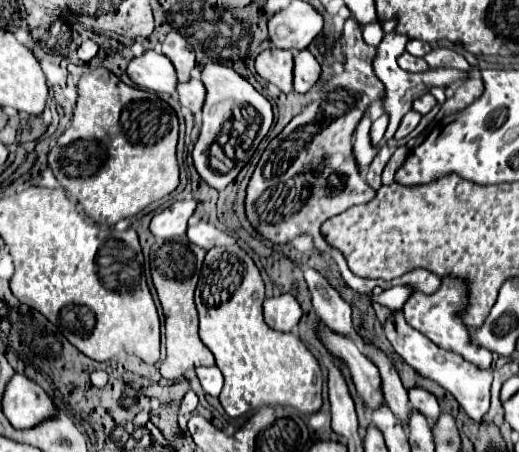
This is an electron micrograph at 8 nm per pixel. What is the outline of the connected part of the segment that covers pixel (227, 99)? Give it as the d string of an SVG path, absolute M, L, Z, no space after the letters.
M215 62L205 64L205 68L203 68L203 72L201 72L201 82L203 82L205 88L207 88L207 98L205 98L205 104L203 104L203 128L201 128L199 140L197 140L197 144L195 144L193 152L191 152L191 156L193 156L193 164L195 164L197 172L199 172L199 176L201 176L209 186L221 190L221 188L225 188L227 184L231 184L231 182L235 180L235 176L239 174L239 170L241 170L241 168L245 166L245 162L249 160L249 156L239 158L239 160L235 162L235 166L233 166L229 172L225 172L225 174L213 170L211 164L209 164L209 148L211 148L211 144L217 140L217 134L221 132L223 124L231 118L233 108L243 106L243 104L251 104L251 106L257 110L257 114L259 114L259 120L255 122L255 124L259 124L257 130L261 130L263 134L265 134L265 132L269 130L269 126L273 124L273 112L271 112L271 104L269 104L269 100L267 100L265 96L261 96L243 76L239 76L235 70L231 70L231 68L223 66L223 64L215 64Z

